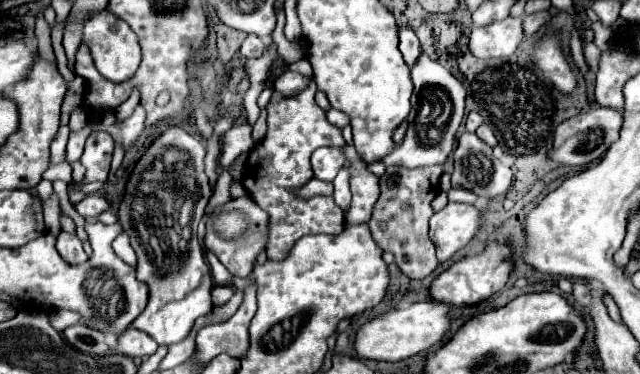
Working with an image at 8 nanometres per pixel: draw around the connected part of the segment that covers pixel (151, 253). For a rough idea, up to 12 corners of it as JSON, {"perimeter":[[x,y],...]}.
{"perimeter":[[164,131],[126,183],[118,221],[158,345],[212,305],[198,223],[204,147]]}

